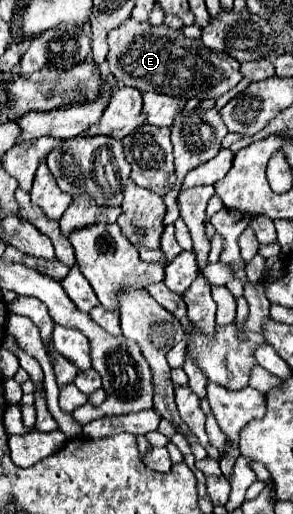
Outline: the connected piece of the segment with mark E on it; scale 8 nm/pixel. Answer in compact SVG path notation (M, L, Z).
M124 21L108 35L110 51L106 55L110 73L120 85L138 87L138 91L160 91L180 99L216 99L230 91L240 79L240 63L230 55L208 51L200 39L188 39L180 31L164 25L152 27L148 21Z

